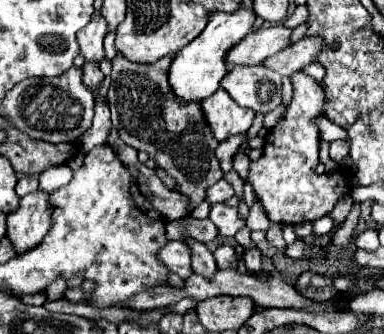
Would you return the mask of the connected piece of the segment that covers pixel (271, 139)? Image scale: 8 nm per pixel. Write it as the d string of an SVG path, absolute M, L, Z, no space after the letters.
M297 70L291 74L293 100L287 106L285 116L273 126L265 136L263 156L257 162L251 162L249 184L257 200L263 204L269 220L279 224L301 224L315 222L327 216L335 204L351 194L351 172L349 178L343 168L337 168L331 174L317 174L319 164L319 126L317 118L323 116L325 90L321 82L313 80L305 72Z

